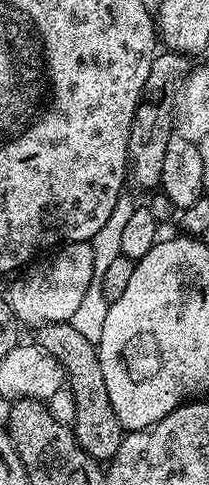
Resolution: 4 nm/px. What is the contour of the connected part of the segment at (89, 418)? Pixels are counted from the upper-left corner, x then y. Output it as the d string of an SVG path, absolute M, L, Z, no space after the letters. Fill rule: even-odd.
M66 321L53 325L43 324L35 333L35 344L54 359L58 359L58 363L64 369L66 388L74 395L74 423L70 428L77 443L82 447L82 451L89 453L95 461L111 462L112 456L120 446L122 430L118 423L118 415L114 415L110 395L106 392L106 379L102 375L97 342L85 339Z

